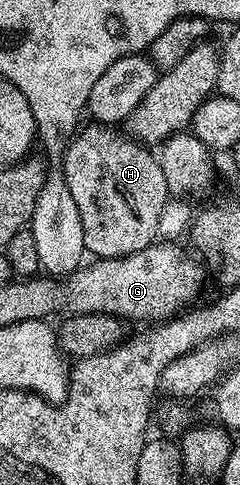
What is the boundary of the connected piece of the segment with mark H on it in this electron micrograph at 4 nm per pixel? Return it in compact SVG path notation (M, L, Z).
M96 121L90 124L90 127L82 126L79 133L69 140L63 156L63 174L67 189L71 189L71 197L75 197L75 206L79 209L86 252L93 257L115 259L119 255L141 251L154 243L158 238L159 217L171 196L167 180L163 178L160 158L154 152L152 155L148 146L129 138L128 134L116 135L112 126Z

